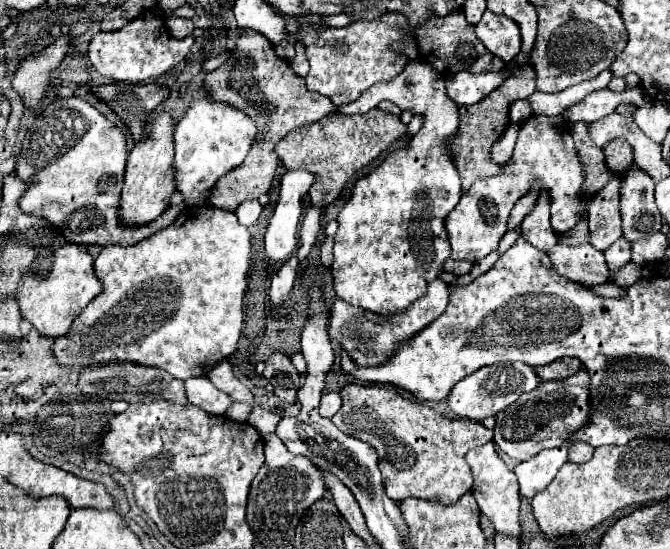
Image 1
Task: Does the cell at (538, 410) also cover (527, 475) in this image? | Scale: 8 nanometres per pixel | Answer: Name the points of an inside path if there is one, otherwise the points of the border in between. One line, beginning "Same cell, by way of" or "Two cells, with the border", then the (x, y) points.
Two cells, with the border (522, 462), (529, 460), (530, 458), (532, 458), (532, 456), (539, 454), (542, 450), (559, 448), (560, 446), (563, 446), (565, 443), (570, 443)

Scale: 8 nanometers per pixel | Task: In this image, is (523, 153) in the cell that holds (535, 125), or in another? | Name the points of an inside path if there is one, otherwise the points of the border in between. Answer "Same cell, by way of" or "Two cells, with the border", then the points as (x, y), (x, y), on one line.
Same cell, by way of (523, 137)

